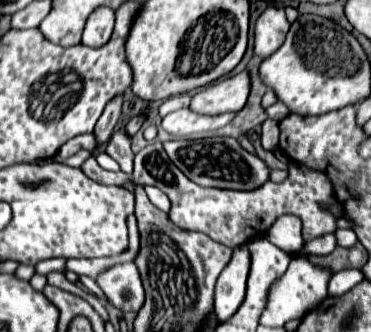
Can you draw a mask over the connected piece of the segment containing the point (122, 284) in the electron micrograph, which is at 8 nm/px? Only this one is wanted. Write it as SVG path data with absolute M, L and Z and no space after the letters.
M124 262L104 270L96 278L108 302L122 312L138 312L144 304L144 288L134 262Z

